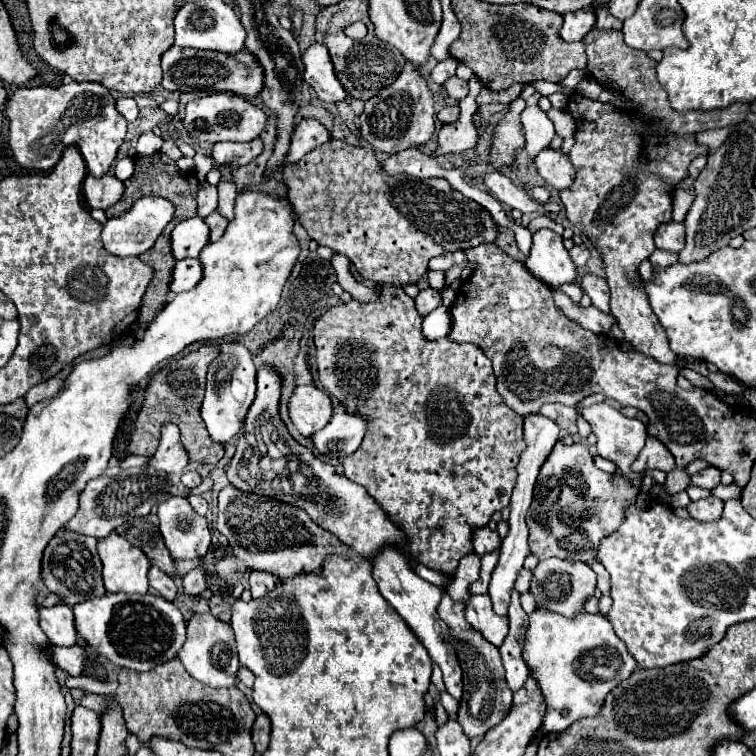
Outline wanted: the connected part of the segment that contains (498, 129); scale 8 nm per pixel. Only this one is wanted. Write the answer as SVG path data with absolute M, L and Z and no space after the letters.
M519 97L509 105L505 117L495 125L495 133L491 137L491 153L489 163L495 169L513 167L517 153L525 147L521 111L525 109L525 101Z

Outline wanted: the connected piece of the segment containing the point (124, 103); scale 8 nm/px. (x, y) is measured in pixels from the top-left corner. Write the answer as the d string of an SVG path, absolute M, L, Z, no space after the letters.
M119 97L119 99L117 99L117 111L119 111L129 123L135 121L135 119L137 119L137 113L139 113L137 103L135 103L135 99L131 99L131 97Z

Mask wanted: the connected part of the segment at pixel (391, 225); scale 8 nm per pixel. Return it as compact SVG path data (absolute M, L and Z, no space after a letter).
M339 139L313 149L303 161L283 167L283 183L287 185L287 197L297 213L301 225L319 245L331 247L335 253L343 253L351 259L363 279L375 283L407 285L419 281L427 273L431 257L439 257L453 251L465 251L487 241L497 239L497 223L491 213L479 203L463 197L449 185L447 179L417 179L411 175L385 175L381 163L375 159L373 149L355 147Z

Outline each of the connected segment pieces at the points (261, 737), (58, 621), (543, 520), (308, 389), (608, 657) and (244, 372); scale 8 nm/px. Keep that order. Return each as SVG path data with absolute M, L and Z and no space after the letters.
M261 713L257 715L253 725L253 743L257 753L265 753L265 749L269 747L269 735L271 735L271 721L265 713Z
M57 603L49 609L39 609L39 625L53 645L71 647L77 643L77 631L73 623L73 611L65 603Z
M557 441L541 467L535 483L533 505L525 517L531 553L539 561L547 557L559 557L591 565L597 557L601 537L617 531L627 503L635 499L637 493L639 491L625 477L613 477L597 469L591 453L581 443L567 447Z
M299 385L289 399L289 417L301 435L311 437L331 419L331 399L315 385Z
M537 609L529 619L523 659L545 695L547 713L541 731L561 733L581 717L595 717L609 691L635 671L637 661L627 653L625 643L601 613L577 613L577 617L569 619Z
M223 343L219 357L209 365L207 389L201 405L201 417L207 425L209 437L221 445L229 443L243 427L249 405L255 399L255 365L251 353L241 343Z

